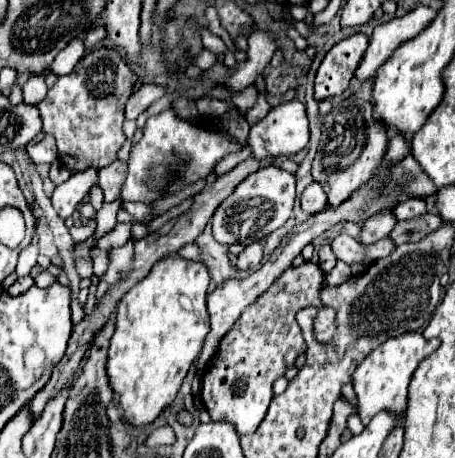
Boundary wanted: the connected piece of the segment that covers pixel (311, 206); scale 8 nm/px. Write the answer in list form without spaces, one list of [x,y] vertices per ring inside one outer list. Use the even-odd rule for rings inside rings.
[[[310,183],[304,193],[302,193],[302,199],[300,199],[300,205],[302,205],[302,211],[306,215],[314,215],[314,213],[320,213],[328,203],[328,197],[324,195],[324,189],[320,187],[320,183]]]

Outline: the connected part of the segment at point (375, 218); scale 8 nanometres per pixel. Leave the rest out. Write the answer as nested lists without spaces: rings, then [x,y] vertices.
[[[380,211],[380,215],[372,215],[364,221],[362,225],[362,233],[360,233],[360,241],[364,245],[376,243],[382,237],[388,237],[392,233],[392,229],[396,227],[398,219],[392,211]]]

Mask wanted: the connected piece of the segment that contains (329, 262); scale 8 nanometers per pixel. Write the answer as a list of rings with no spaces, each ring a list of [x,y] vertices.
[[[330,243],[322,245],[322,249],[318,251],[318,261],[320,261],[320,267],[322,267],[326,273],[330,273],[330,271],[334,269],[334,265],[336,265],[336,255],[334,255]]]

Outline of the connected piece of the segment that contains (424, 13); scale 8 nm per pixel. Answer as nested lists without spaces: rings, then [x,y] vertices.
[[[418,5],[404,17],[394,17],[388,23],[376,25],[368,49],[354,71],[354,81],[364,83],[366,79],[372,79],[376,75],[376,69],[392,55],[392,51],[400,43],[416,37],[432,21],[434,15],[436,15],[434,9]]]

